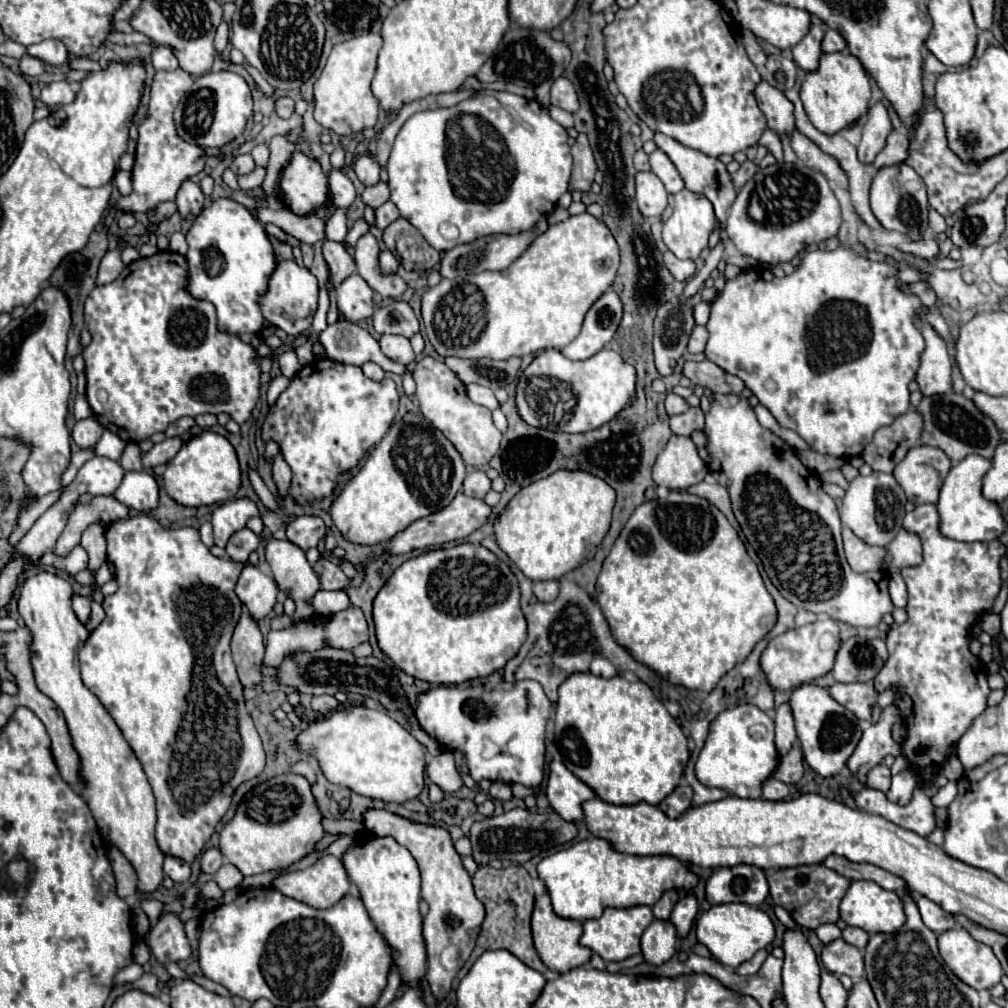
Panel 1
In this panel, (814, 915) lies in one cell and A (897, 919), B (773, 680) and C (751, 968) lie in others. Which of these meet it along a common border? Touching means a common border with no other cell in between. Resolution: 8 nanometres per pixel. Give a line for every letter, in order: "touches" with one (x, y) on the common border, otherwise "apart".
A: touches (842, 898)
B: apart
C: apart

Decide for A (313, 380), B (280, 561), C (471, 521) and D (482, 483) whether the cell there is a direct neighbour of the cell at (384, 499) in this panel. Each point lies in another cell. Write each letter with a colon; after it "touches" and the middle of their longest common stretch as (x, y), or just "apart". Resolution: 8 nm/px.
A: touches (375, 445)
B: apart
C: touches (423, 517)
D: touches (463, 480)

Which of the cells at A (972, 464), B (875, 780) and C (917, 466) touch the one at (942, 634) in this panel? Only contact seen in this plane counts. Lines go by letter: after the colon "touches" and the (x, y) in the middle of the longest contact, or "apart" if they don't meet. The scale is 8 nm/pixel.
A: touches (953, 539)
B: touches (890, 784)
C: touches (925, 503)

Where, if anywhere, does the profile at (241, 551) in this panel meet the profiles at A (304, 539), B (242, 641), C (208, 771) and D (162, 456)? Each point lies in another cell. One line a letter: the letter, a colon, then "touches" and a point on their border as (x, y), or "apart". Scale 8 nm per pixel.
A: apart
B: apart
C: touches (235, 560)
D: apart

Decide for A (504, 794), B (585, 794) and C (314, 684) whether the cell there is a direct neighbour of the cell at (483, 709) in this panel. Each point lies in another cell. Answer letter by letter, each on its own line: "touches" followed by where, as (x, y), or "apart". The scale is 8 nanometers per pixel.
A: touches (501, 782)
B: touches (545, 771)
C: touches (427, 732)

